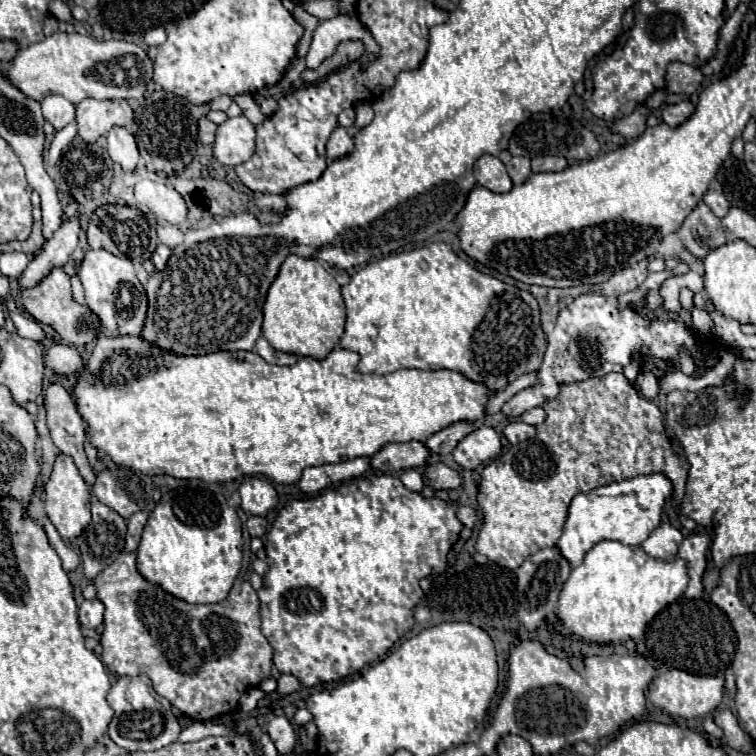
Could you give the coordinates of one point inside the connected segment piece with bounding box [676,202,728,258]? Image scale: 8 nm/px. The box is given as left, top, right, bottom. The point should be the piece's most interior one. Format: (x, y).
(701, 232)

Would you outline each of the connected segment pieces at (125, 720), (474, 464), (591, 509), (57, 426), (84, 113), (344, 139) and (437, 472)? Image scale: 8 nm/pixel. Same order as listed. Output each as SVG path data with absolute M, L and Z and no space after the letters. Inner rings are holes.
M124 676L108 692L108 704L114 708L114 718L108 728L108 736L126 750L160 750L178 740L182 728L172 712L172 706L166 698L158 696L152 688L148 676Z
M480 426L458 442L452 456L464 470L476 470L484 460L494 458L500 452L500 436L494 428Z
M648 474L606 484L586 494L574 496L568 508L564 532L556 544L560 554L572 566L578 566L584 554L600 540L618 540L628 546L642 544L646 536L660 524L662 508L666 504L666 498L672 496L672 490L672 482L664 474Z
M58 384L48 386L46 390L46 414L48 414L48 428L52 442L60 448L60 452L74 458L82 478L92 484L94 470L86 460L84 440L86 440L86 422L76 410L72 396Z
M86 98L76 104L78 136L84 142L94 142L98 136L108 134L112 126L130 126L132 120L134 114L126 100Z
M336 126L330 140L328 140L328 144L326 144L328 160L336 160L340 156L346 156L352 148L354 148L354 142L352 142L352 136L350 136L348 128Z
M436 462L436 464L430 464L426 468L426 476L428 476L428 482L434 490L456 490L462 486L462 476L458 470L446 466L444 462Z

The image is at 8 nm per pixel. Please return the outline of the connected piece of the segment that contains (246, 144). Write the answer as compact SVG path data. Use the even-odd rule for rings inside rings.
M246 116L228 118L216 130L216 140L212 144L214 158L226 166L238 166L254 154L254 138L254 124Z

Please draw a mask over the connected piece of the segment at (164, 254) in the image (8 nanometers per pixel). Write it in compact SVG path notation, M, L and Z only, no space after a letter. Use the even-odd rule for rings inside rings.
M160 244L160 246L154 250L154 254L152 254L152 264L154 264L154 268L156 268L156 270L162 270L162 268L166 266L170 254L172 254L172 250L170 250L168 246L162 246L162 244Z

